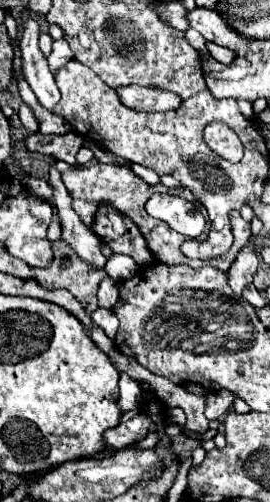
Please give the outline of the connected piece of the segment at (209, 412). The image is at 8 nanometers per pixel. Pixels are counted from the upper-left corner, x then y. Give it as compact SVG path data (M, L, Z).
M227 390L220 392L208 392L207 404L205 404L205 416L207 420L219 420L233 404L235 396Z

